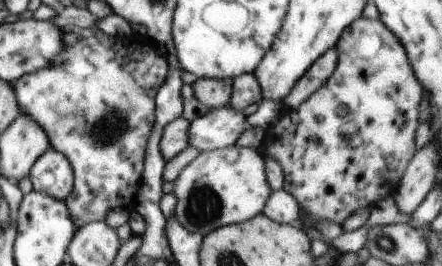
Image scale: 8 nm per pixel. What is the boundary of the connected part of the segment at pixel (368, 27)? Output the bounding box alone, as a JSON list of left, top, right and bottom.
[261,17,426,228]

